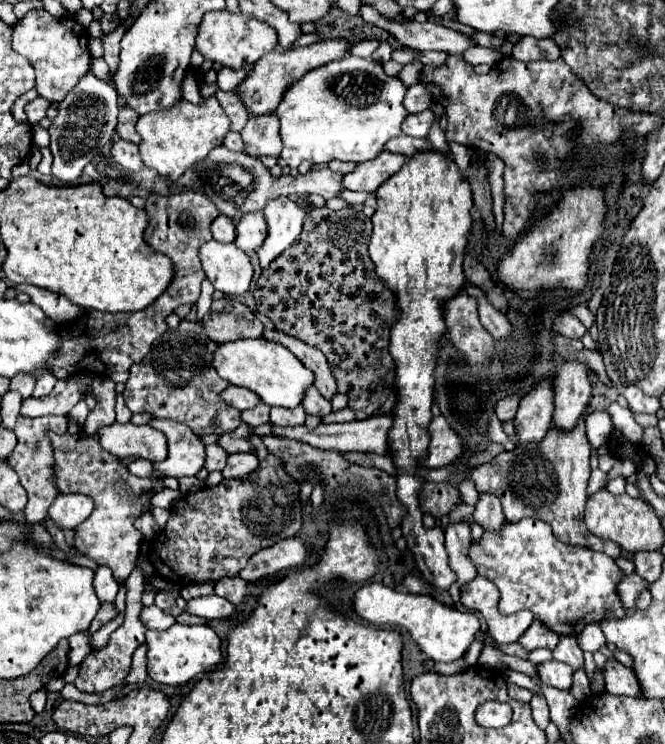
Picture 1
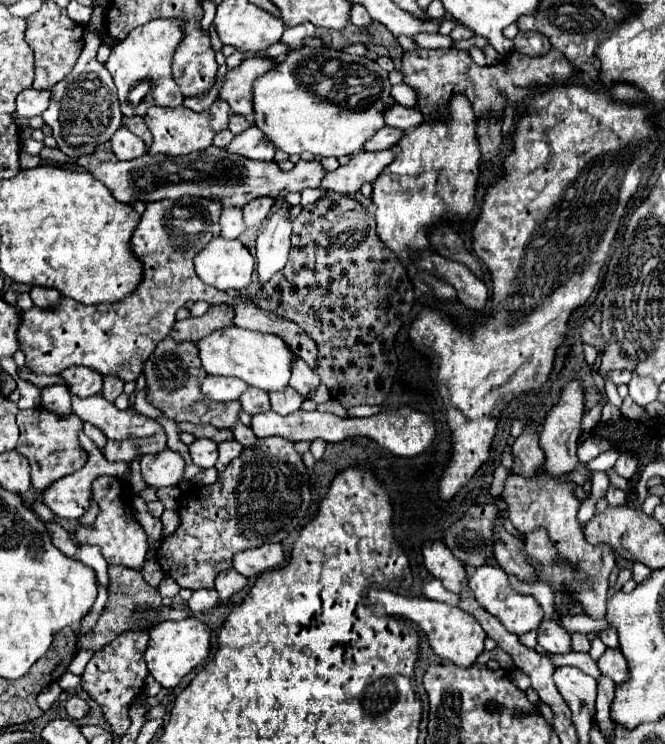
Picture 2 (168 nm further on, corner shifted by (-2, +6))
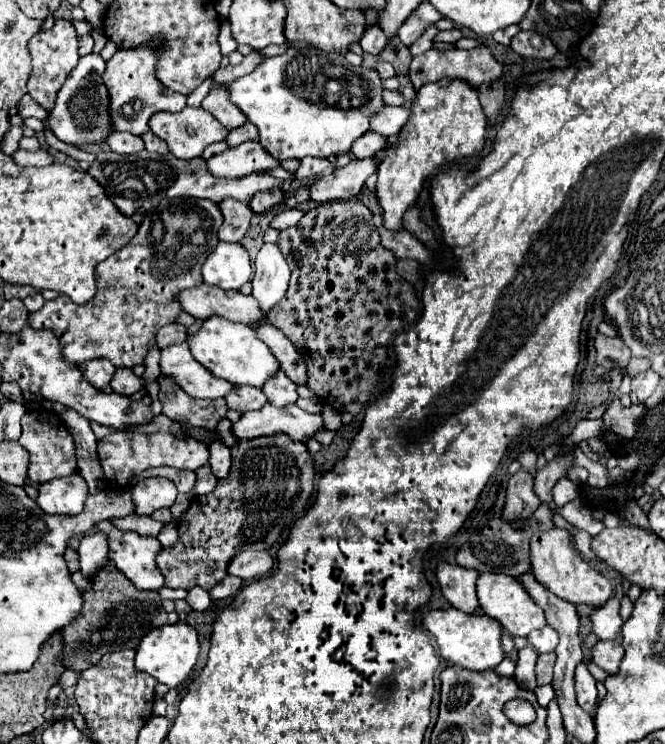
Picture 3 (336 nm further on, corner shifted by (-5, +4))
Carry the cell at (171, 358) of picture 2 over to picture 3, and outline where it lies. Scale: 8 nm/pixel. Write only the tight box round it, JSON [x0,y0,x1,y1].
[159,375,229,429]

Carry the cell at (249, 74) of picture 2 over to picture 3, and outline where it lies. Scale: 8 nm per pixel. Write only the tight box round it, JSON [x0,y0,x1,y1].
[201,83,247,129]

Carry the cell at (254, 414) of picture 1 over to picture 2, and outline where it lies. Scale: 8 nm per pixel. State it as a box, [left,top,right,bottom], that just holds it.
[240,387,270,415]

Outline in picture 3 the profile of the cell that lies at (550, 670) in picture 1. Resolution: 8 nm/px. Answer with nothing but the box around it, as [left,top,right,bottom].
[575,665,597,713]

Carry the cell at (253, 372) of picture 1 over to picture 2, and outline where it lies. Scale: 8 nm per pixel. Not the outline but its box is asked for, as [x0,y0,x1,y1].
[196,327,292,391]

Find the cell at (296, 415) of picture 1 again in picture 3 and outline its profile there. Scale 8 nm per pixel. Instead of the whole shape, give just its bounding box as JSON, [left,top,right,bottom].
[263,371,299,409]

